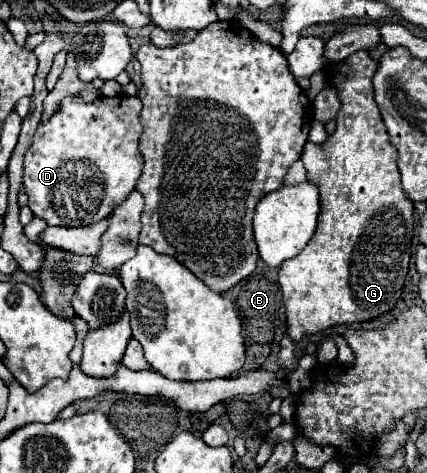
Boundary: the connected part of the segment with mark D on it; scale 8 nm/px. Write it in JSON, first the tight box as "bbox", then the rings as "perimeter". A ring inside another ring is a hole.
{"bbox":[23,94,143,226],"perimeter":[[[117,94],[113,98],[99,96],[93,102],[83,102],[81,96],[63,98],[59,110],[45,122],[39,122],[23,164],[23,188],[29,196],[29,208],[33,216],[45,220],[51,226],[89,226],[103,218],[109,218],[113,208],[119,206],[135,188],[139,172],[143,168],[143,156],[139,152],[141,126],[141,100],[137,96]]]}

